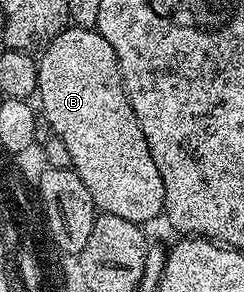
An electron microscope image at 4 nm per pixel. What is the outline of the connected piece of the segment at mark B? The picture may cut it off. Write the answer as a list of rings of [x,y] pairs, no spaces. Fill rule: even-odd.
[[[68,27],[53,38],[46,49],[37,57],[39,63],[38,100],[43,100],[41,112],[49,123],[52,134],[65,143],[71,156],[71,168],[89,187],[93,203],[99,213],[118,215],[120,219],[129,219],[129,223],[143,227],[146,221],[163,213],[165,187],[161,183],[161,171],[149,155],[149,143],[137,123],[137,115],[123,90],[121,71],[113,47],[94,27]]]

